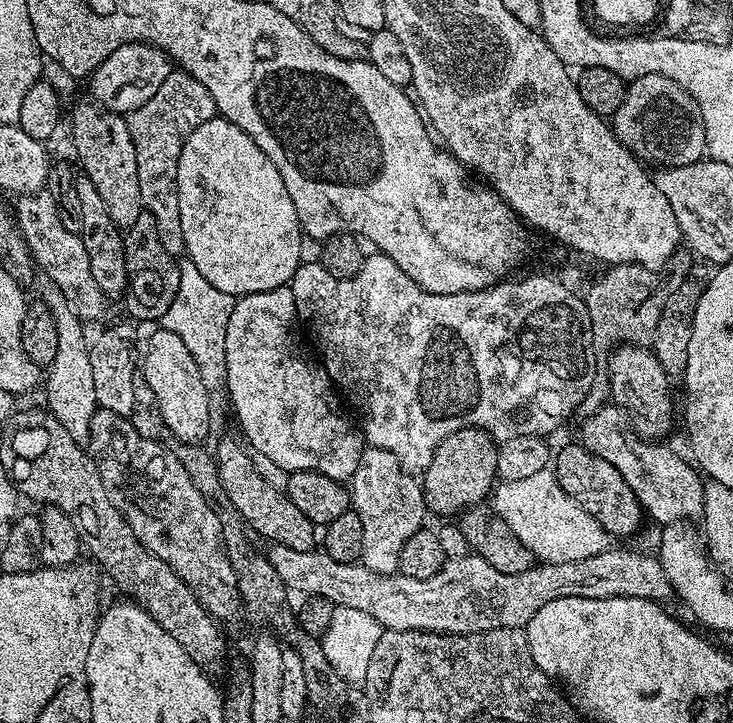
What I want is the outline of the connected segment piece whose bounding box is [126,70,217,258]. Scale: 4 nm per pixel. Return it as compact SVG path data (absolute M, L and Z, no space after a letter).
M174 70L146 106L138 106L138 110L126 116L138 158L138 186L142 190L144 211L149 212L157 223L162 246L166 246L168 253L177 258L185 255L182 210L178 210L178 158L182 154L184 138L194 134L202 122L216 115L216 103L210 90L206 90L206 86L202 86L202 82L189 72Z

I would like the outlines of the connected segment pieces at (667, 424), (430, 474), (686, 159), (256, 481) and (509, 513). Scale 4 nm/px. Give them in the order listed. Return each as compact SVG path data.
M621 344L611 356L612 361L606 365L611 403L623 410L628 427L637 436L653 442L663 441L672 428L672 388L668 385L670 377L662 370L662 362L658 362L651 347L638 344Z
M481 428L454 430L450 438L442 438L434 458L430 458L430 466L422 473L425 509L444 516L440 518L452 518L487 501L498 480L497 470L498 444L489 432Z
M662 74L639 76L625 87L622 106L610 117L610 127L637 160L648 166L656 164L657 169L690 166L706 156L700 108L676 80Z
M222 440L214 450L218 482L222 482L222 490L226 498L230 498L234 510L238 510L249 529L253 528L258 535L265 536L268 542L290 546L290 550L313 551L318 544L317 525L312 524L310 518L306 518L306 514L294 506L294 502L290 502L287 491L270 486L270 482L258 474L252 452L237 440Z
M543 468L531 478L518 482L500 482L494 488L494 507L497 514L510 526L514 538L532 553L537 561L557 564L574 562L607 552L610 537L602 525L582 506L571 500L558 486L555 471Z

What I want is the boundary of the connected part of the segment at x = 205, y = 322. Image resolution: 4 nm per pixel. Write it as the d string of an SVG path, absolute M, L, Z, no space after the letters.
M181 259L179 266L178 294L174 294L174 302L170 302L170 310L162 314L158 324L161 329L178 334L190 350L191 357L197 362L202 383L209 394L211 427L218 430L224 424L225 401L228 400L226 326L230 326L230 314L234 310L236 300L230 294L218 290L218 286L210 286L210 282L206 282L206 278L198 274L198 266L194 266L192 260Z

